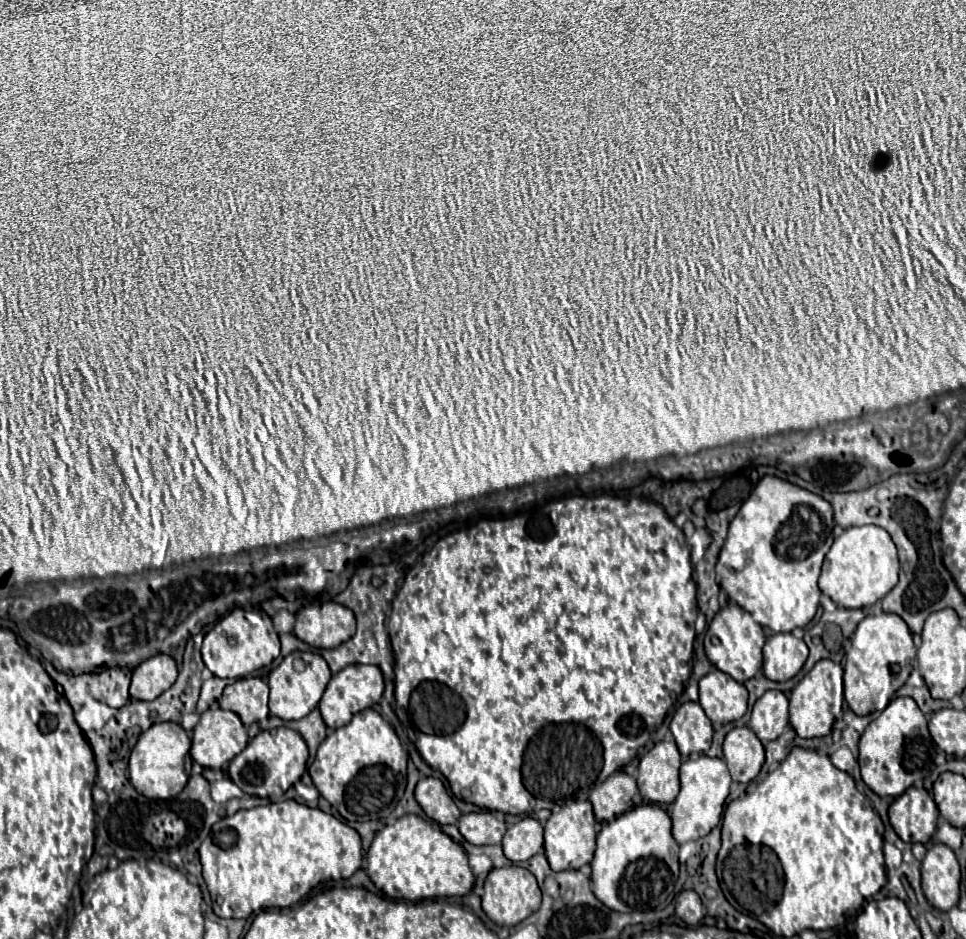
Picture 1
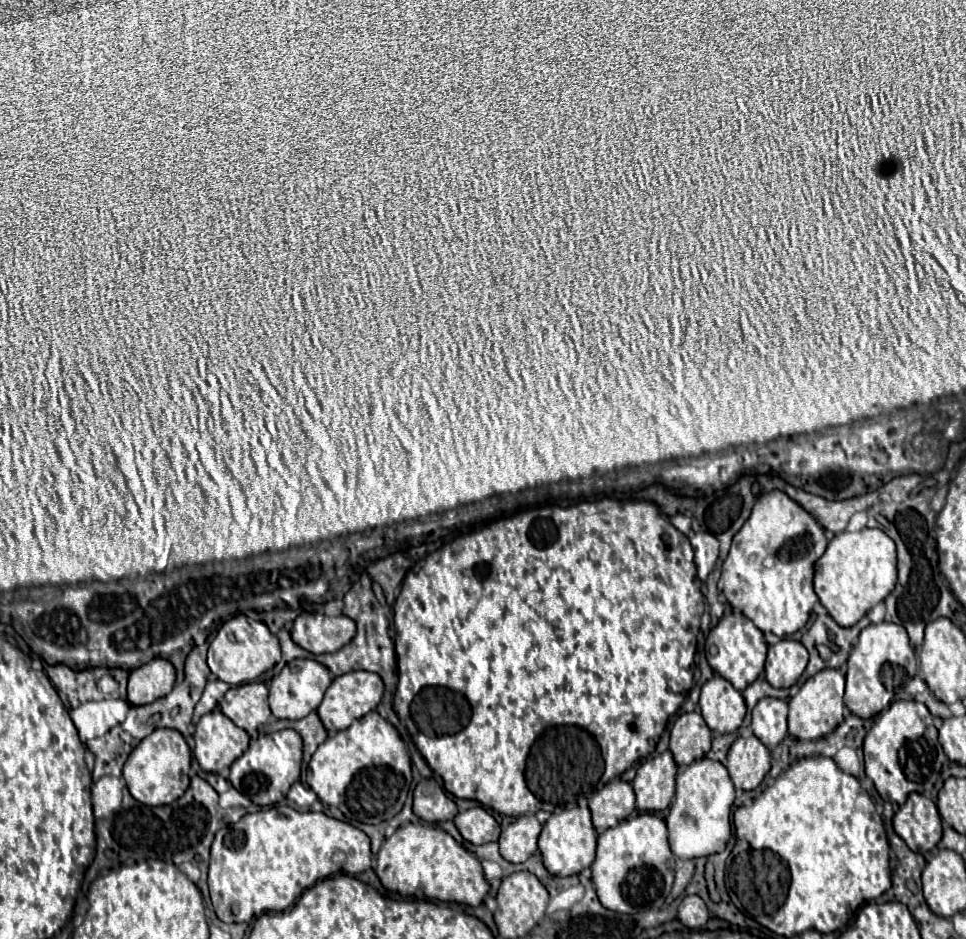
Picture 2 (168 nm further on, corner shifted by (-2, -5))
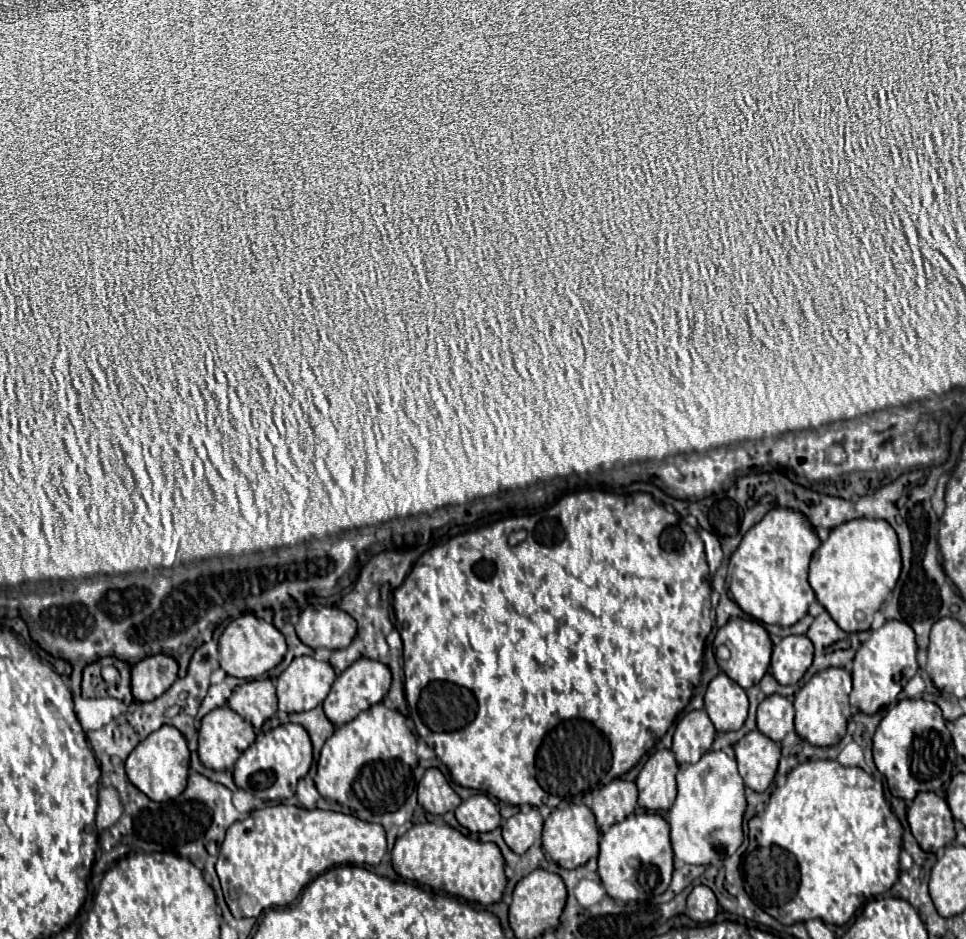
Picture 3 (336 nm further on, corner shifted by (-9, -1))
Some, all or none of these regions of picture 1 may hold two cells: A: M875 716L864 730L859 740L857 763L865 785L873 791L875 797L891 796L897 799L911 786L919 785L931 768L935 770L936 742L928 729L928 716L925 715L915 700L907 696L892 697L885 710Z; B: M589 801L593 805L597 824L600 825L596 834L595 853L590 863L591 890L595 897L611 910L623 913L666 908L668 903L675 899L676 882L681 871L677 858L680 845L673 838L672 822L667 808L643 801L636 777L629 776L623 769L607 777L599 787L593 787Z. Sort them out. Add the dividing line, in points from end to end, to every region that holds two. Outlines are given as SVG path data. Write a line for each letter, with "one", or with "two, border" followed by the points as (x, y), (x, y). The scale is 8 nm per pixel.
A: one
B: two, border (644, 802), (635, 805), (610, 821), (599, 824)

